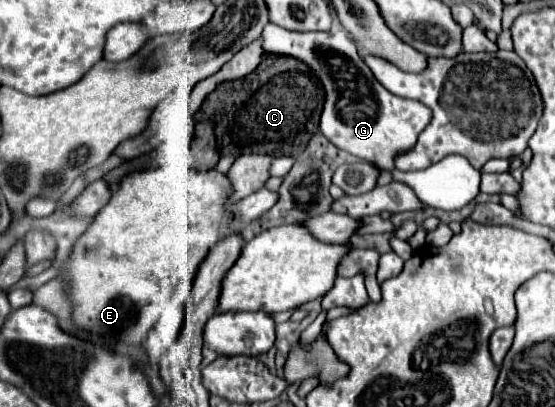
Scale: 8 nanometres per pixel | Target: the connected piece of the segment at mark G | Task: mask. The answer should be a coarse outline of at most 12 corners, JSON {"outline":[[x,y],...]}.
{"outline":[[269,24],[265,52],[325,90],[319,130],[391,170],[433,118],[385,90],[345,30]]}

